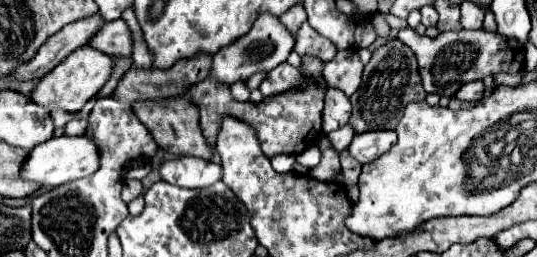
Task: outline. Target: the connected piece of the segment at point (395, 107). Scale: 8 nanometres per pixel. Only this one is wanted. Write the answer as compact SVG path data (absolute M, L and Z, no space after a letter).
M393 39L381 45L373 53L371 61L365 65L363 83L351 97L353 111L349 123L357 129L357 133L371 131L371 129L395 129L399 117L403 115L405 105L423 99L425 99L425 89L421 85L415 53L403 41Z

